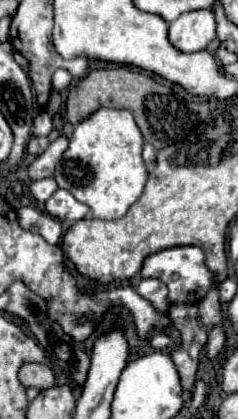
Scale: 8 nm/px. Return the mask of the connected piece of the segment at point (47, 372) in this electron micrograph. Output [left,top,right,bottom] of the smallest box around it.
[19,362,55,390]

